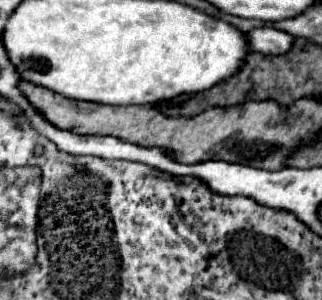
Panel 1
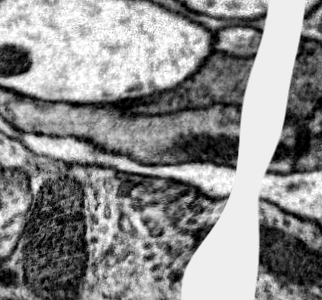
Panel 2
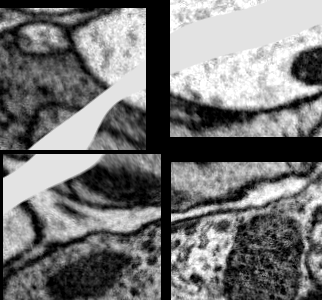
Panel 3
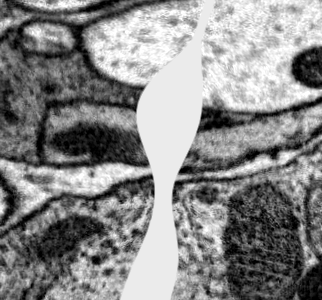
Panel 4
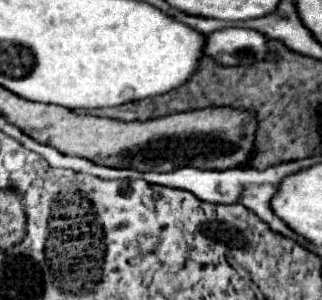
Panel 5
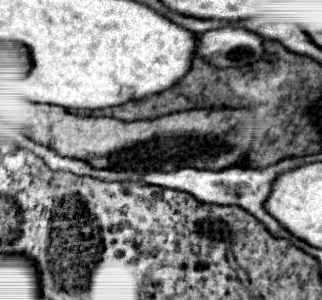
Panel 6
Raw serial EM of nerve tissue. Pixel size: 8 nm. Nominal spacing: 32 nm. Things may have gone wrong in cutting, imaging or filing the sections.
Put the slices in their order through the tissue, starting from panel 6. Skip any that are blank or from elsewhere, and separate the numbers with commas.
6, 5, 4, 3, 2, 1

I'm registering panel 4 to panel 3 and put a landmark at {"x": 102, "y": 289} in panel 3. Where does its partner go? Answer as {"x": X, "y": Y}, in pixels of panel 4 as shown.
{"x": 66, "y": 256}

